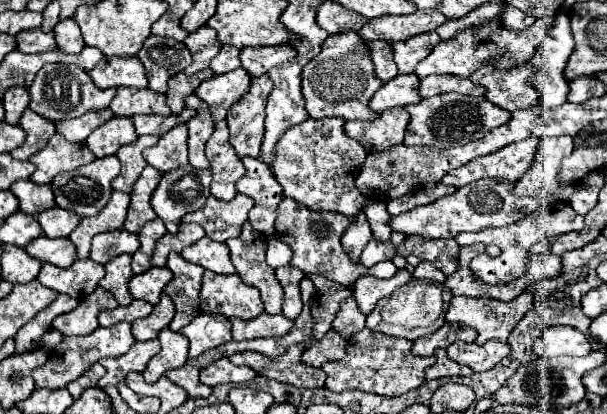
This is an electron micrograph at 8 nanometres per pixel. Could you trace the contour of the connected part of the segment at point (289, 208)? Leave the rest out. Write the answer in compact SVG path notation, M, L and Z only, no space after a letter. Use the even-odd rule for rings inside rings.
M282 199L280 207L278 207L276 235L286 245L290 245L290 249L294 251L292 265L302 269L306 275L320 273L346 287L352 287L354 281L362 275L372 275L382 279L392 277L397 271L397 267L391 261L380 262L371 268L362 267L362 265L356 265L354 261L350 261L350 257L344 253L344 249L340 245L340 237L342 237L344 229L348 229L348 225L350 225L350 217L344 217L340 213L316 213L292 199Z

